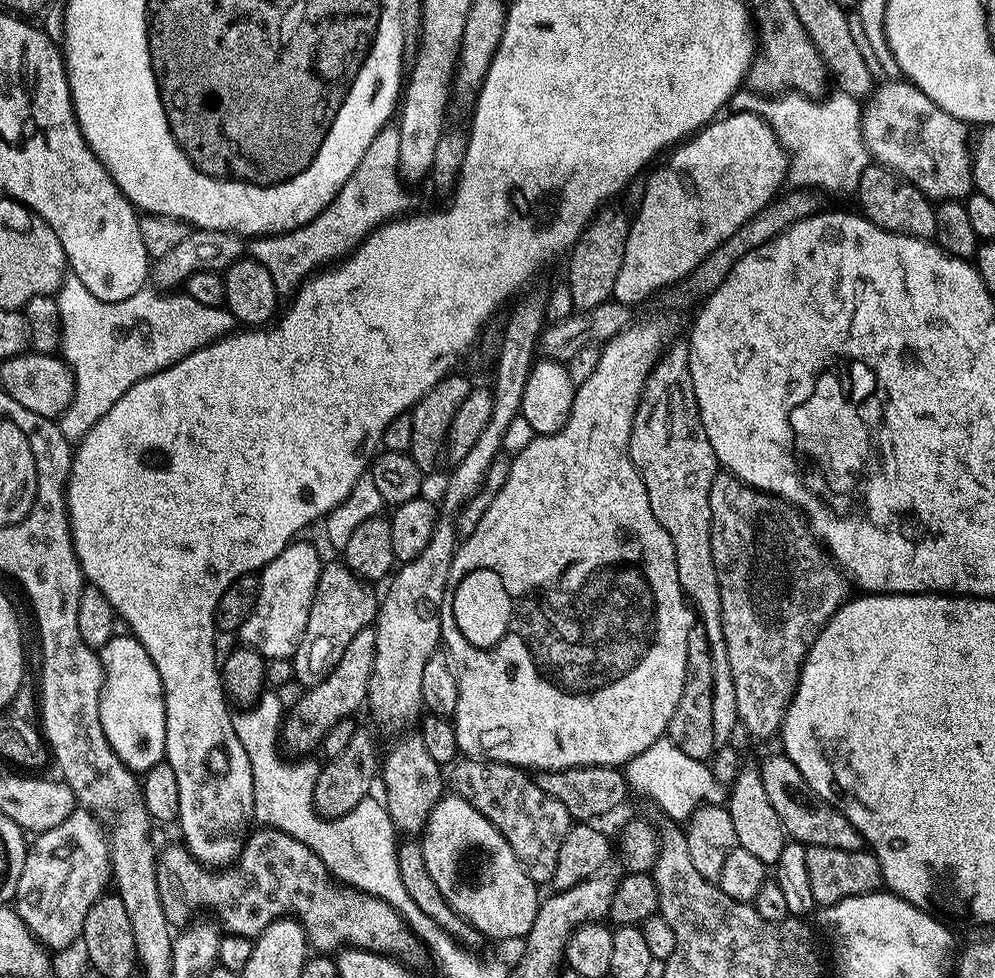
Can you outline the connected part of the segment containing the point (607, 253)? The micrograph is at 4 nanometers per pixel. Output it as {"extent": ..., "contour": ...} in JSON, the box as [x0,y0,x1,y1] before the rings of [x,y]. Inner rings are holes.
{"extent":[566,210,629,313],"contour":[[[604,210],[588,225],[587,231],[571,249],[566,265],[566,283],[574,298],[577,313],[593,312],[598,306],[613,299],[614,282],[618,282],[618,270],[622,270],[622,258],[626,254],[629,217],[620,212]]]}

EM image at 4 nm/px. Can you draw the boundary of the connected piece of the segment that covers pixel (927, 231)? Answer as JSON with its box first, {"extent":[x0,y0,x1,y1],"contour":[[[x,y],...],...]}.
{"extent":[854,162,936,240],"contour":[[[875,162],[869,163],[854,196],[855,199],[860,199],[859,211],[862,215],[882,230],[899,236],[913,236],[919,240],[932,240],[936,235],[936,210],[933,201],[891,168]]]}

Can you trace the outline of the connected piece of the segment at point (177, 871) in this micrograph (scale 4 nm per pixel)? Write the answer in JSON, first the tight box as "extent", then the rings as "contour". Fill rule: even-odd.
{"extent":[158,826,422,962],"contour":[[[271,826],[261,829],[247,837],[239,860],[235,866],[227,867],[230,869],[226,872],[211,872],[208,869],[211,867],[197,860],[180,842],[159,853],[158,888],[169,924],[187,925],[200,907],[213,908],[224,918],[231,935],[255,938],[270,922],[296,917],[308,934],[309,945],[320,954],[332,954],[345,946],[353,946],[383,952],[401,962],[412,962],[420,948],[422,952],[419,935],[396,909],[387,904],[382,908],[382,916],[376,918],[374,904],[368,908],[368,904],[362,904],[363,892],[358,890],[356,898],[354,888],[333,879],[325,865],[318,864],[322,858],[318,858],[310,846]]]}

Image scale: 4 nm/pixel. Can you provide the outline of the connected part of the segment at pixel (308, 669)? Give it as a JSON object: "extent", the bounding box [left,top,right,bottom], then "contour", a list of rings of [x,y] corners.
{"extent":[291,562,378,689],"contour":[[[337,562],[323,565],[304,638],[300,641],[295,655],[291,657],[297,685],[304,684],[305,689],[310,689],[323,683],[325,677],[331,675],[334,668],[342,662],[342,656],[346,654],[350,642],[354,642],[357,634],[375,621],[378,596],[368,588],[371,587],[353,574],[347,564]]]}

